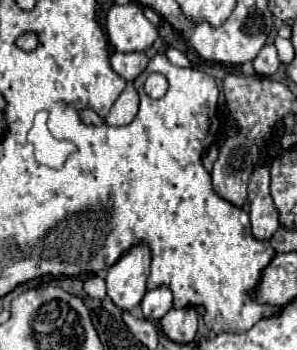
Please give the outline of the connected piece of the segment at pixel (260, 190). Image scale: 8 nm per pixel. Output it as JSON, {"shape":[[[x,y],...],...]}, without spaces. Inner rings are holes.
{"shape":[[[259,164],[251,178],[249,178],[249,216],[251,216],[251,228],[253,236],[259,240],[269,240],[275,230],[281,226],[279,224],[279,212],[273,204],[271,192],[269,192],[269,164]]]}

